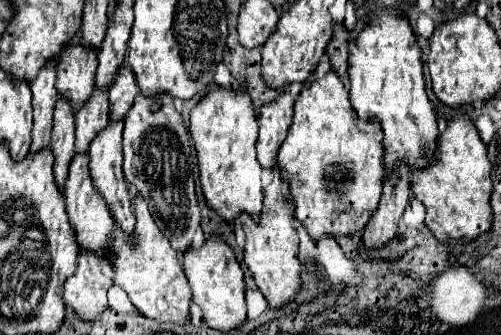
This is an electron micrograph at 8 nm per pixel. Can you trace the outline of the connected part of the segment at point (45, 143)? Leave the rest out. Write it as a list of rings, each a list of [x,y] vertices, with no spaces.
[[[46,65],[36,81],[30,85],[32,89],[32,105],[34,105],[34,129],[32,129],[32,145],[30,153],[38,153],[40,149],[50,147],[52,133],[52,113],[56,105],[56,67]]]

